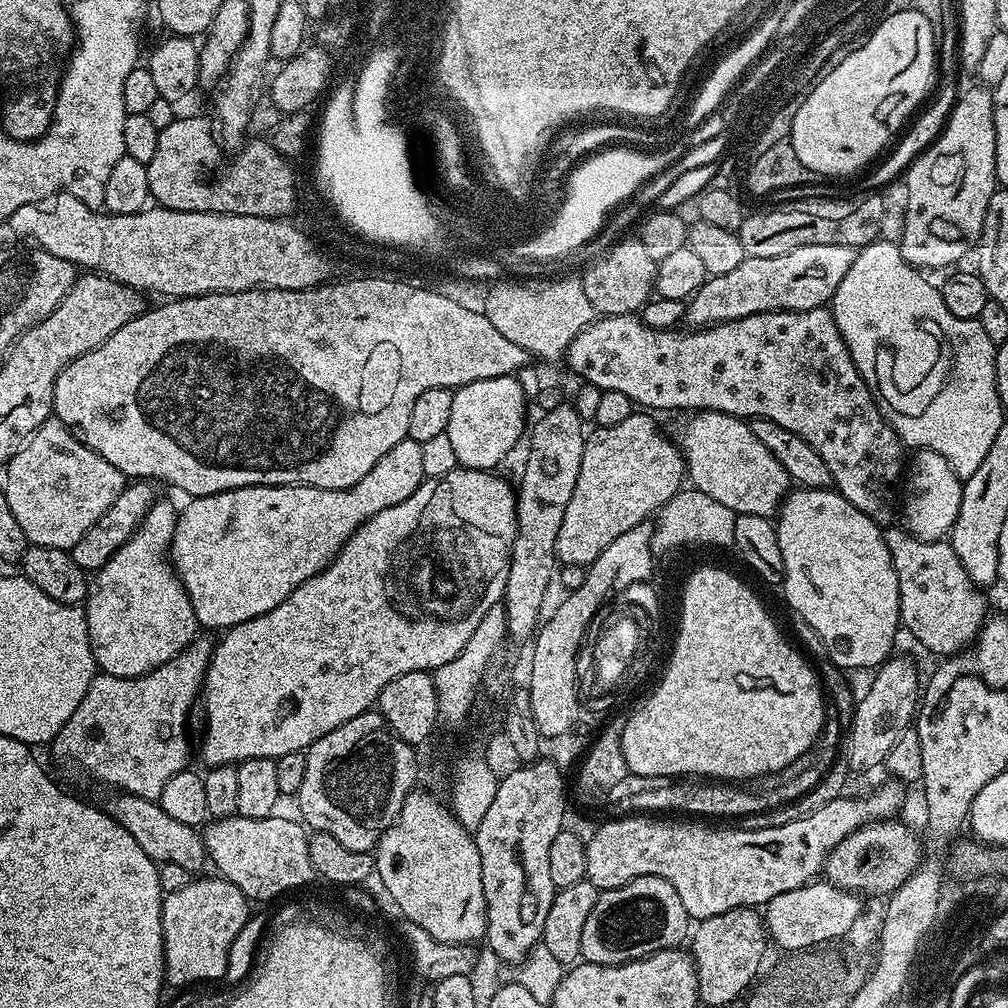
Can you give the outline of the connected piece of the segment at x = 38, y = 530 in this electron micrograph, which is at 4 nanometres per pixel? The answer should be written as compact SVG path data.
M50 418L44 425L36 431L33 436L29 436L27 441L21 444L18 454L10 458L6 466L8 477L2 484L2 491L6 494L6 502L10 502L10 510L14 510L14 518L22 526L29 544L38 546L54 546L55 548L71 549L110 506L122 494L126 487L126 477L102 454L90 450L81 442L71 430L60 420Z

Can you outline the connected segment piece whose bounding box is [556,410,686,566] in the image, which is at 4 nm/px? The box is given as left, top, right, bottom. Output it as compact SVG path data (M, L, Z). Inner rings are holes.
M636 410L630 418L626 418L626 422L622 422L619 426L606 426L605 428L596 428L595 431L585 439L584 449L582 450L582 466L578 470L578 482L574 482L574 494L570 494L570 503L566 505L566 514L562 514L562 526L558 529L558 542L556 543L556 558L561 565L564 566L587 566L594 562L594 558L598 558L598 554L602 554L602 550L606 550L606 546L610 546L610 542L614 542L614 538L618 538L618 534L626 534L626 530L630 530L630 526L638 526L643 520L649 519L653 514L659 512L660 508L666 504L670 498L674 498L676 492L681 490L686 480L686 469L684 455L678 447L677 441L671 440L668 436L660 433L660 428L651 420L651 415L645 414L643 411Z

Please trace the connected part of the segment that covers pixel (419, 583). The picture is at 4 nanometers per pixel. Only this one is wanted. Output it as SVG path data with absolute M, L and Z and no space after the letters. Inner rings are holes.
M457 466L441 476L425 479L424 483L418 486L418 490L414 490L414 494L410 494L410 498L406 498L406 502L398 502L398 506L390 506L386 510L379 512L378 515L371 516L365 524L360 524L356 533L340 548L340 552L333 558L332 563L321 570L314 578L302 582L302 586L298 586L298 590L291 592L281 604L274 606L274 610L270 610L266 614L262 614L250 622L242 622L238 626L227 629L227 631L221 635L224 637L222 637L220 641L218 639L215 641L212 650L212 660L208 664L208 672L204 675L204 687L202 689L202 708L204 704L204 741L201 742L200 748L198 744L198 756L200 752L201 758L206 762L205 765L214 768L222 766L223 764L236 766L239 765L241 760L249 760L250 758L270 758L271 760L275 760L276 757L282 754L304 752L314 742L318 742L318 738L330 734L330 730L338 730L338 726L342 726L342 722L350 722L350 718L358 718L358 714L369 711L369 709L379 701L385 686L394 678L398 678L402 674L410 674L411 672L435 673L436 669L446 666L446 662L458 658L462 646L466 646L466 642L470 640L470 634L474 634L474 630L478 630L478 622L482 622L486 618L488 611L497 607L497 605L503 601L504 591L506 590L510 554L512 553L512 543L514 542L514 534L516 533L516 492L514 491L513 485L511 488L502 477L495 476L496 474L497 473L492 470L461 468Z

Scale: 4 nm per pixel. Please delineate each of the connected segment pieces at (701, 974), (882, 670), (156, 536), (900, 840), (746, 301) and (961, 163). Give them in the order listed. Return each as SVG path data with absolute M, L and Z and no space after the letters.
M756 908L726 910L714 918L695 925L690 936L690 955L696 963L696 995L701 1005L728 1004L746 991L752 978L759 974L764 960L764 947L770 944L765 921Z
M893 654L875 669L872 685L868 693L857 699L852 712L848 732L848 753L846 759L849 769L864 772L867 768L876 768L885 763L894 745L904 732L909 731L918 711L918 693L922 688L922 676L916 673L916 664L904 656Z
M164 498L157 499L150 506L146 518L137 526L135 534L109 558L106 566L102 566L91 577L88 598L82 607L88 619L90 646L96 659L96 667L105 676L121 676L127 680L132 676L144 676L170 662L170 658L177 656L198 635L194 606L168 557L177 515L177 505L172 505Z
M899 819L875 820L872 824L854 830L828 855L823 875L834 887L844 888L861 897L887 898L916 873L922 861L922 840L909 825Z
M794 246L794 250L786 250L786 254L778 254L774 258L758 258L745 256L742 262L730 274L709 276L704 285L687 301L689 325L711 326L730 322L738 318L746 318L759 312L805 312L815 308L823 308L831 301L834 290L838 290L838 282L846 278L850 266L854 266L857 249L850 246Z
M975 86L976 88L972 88L969 90L969 92L961 91L959 95L956 97L956 105L952 107L952 113L948 115L948 120L944 124L944 130L940 133L939 138L937 138L930 146L929 148L920 153L919 156L917 156L916 161L912 163L910 167L908 167L907 173L906 173L906 179L908 181L903 181L902 187L903 191L906 193L904 197L904 204L902 207L902 213L904 213L904 229L901 230L900 236L898 235L898 243L900 246L900 253L902 254L902 258L907 262L908 264L911 264L913 268L917 270L928 270L924 268L948 268L951 269L953 266L951 264L956 264L959 262L960 259L963 258L964 255L967 254L968 251L973 251L974 245L979 241L980 239L980 232L984 228L984 219L986 218L986 210L990 206L990 198L995 194L995 192L998 191L998 181L996 179L996 127L994 126L994 106L996 105L996 101L994 99L993 93L989 91L987 87L984 86Z

